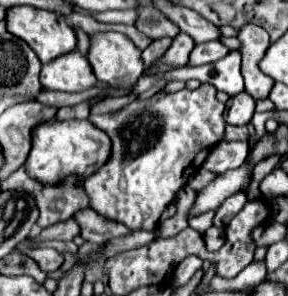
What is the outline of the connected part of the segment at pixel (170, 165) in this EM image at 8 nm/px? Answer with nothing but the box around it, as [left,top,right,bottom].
[83,82,225,228]

